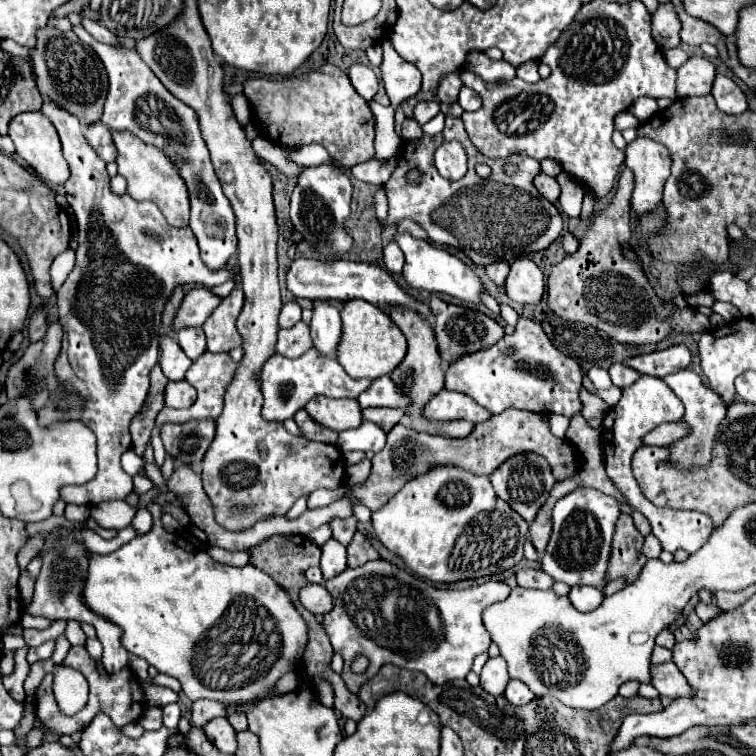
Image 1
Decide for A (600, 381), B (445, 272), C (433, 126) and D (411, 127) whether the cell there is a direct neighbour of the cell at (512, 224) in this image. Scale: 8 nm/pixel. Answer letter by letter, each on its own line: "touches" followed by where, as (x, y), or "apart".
A: apart
B: touches (436, 244)
C: touches (439, 132)
D: touches (414, 139)

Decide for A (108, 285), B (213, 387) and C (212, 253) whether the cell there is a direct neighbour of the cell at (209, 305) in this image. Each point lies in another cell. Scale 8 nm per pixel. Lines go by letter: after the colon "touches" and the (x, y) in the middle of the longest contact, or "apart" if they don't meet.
A: touches (203, 285)
B: apart
C: apart

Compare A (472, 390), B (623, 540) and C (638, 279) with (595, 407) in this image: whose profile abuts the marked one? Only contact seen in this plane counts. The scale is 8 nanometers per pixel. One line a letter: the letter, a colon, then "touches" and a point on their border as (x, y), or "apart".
A: touches (579, 399)
B: apart
C: apart

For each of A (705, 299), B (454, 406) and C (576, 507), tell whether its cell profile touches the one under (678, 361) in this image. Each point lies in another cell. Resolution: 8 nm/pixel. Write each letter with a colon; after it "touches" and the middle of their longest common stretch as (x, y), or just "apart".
A: apart
B: apart
C: apart

